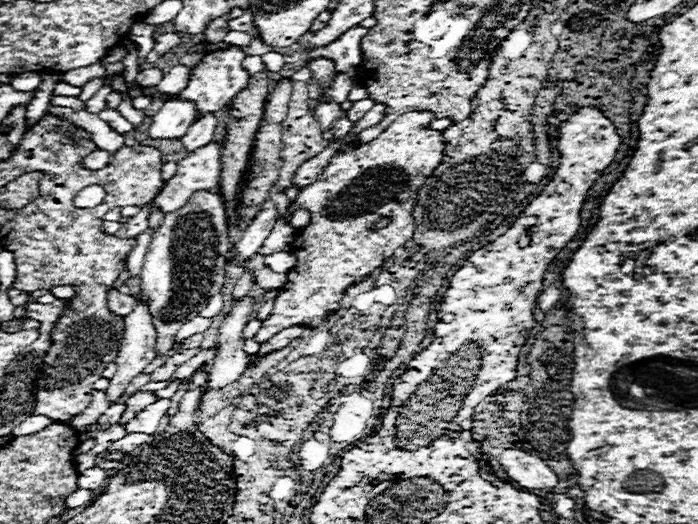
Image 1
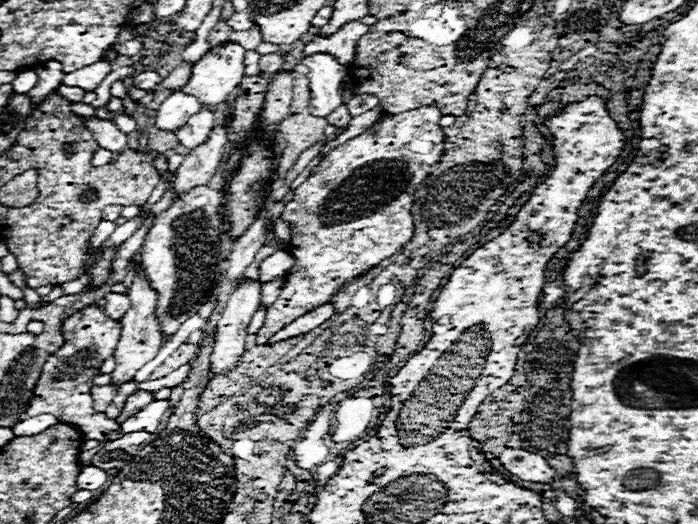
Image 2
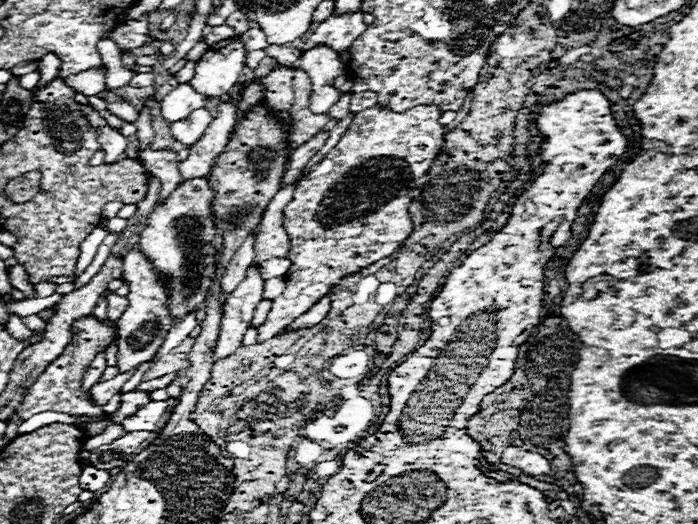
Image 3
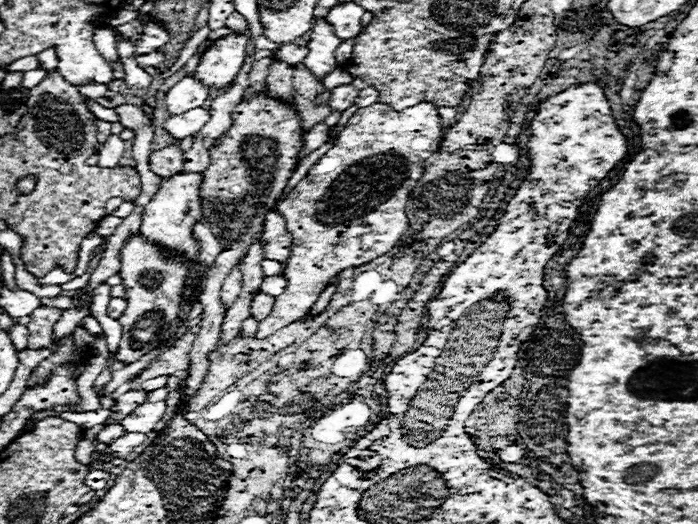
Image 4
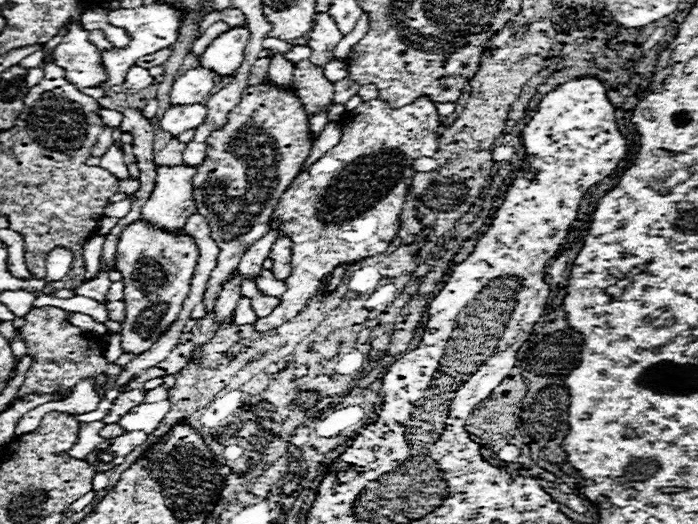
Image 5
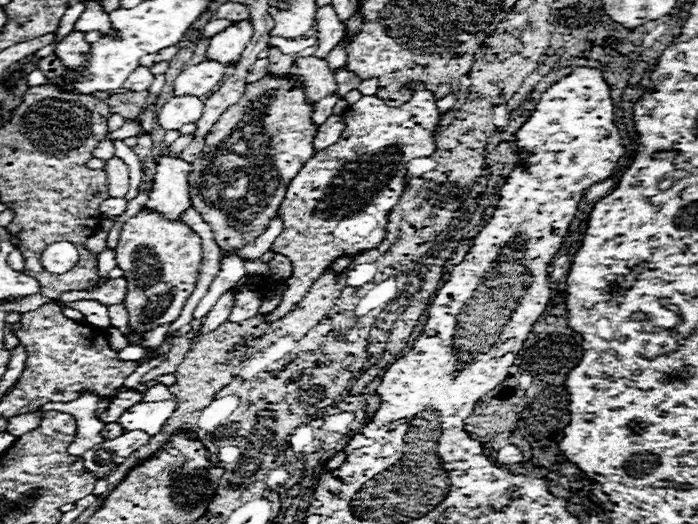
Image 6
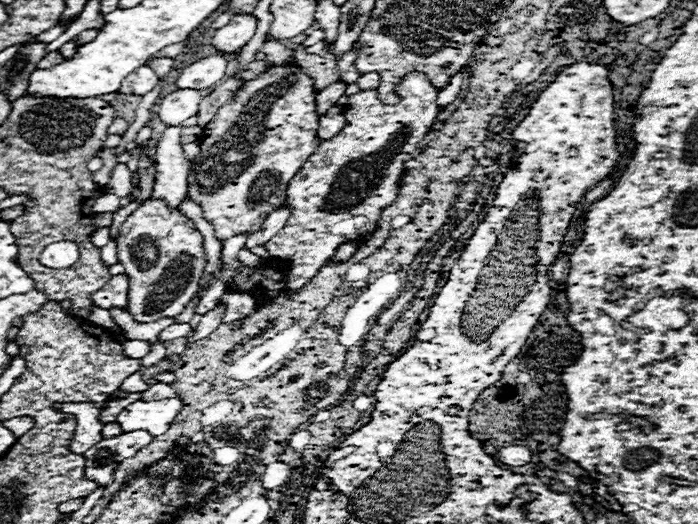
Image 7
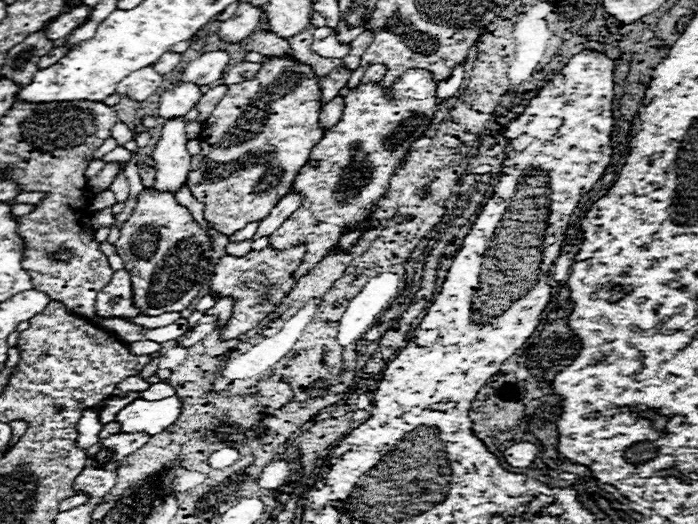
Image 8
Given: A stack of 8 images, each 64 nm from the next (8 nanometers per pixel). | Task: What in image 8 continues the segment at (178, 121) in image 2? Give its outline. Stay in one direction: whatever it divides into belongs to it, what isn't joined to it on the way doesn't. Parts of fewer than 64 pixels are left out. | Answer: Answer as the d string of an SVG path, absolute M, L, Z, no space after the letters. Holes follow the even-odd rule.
M222 50L216 52L206 52L200 58L192 60L184 72L182 72L182 82L192 82L196 86L208 86L214 84L224 76L224 68L228 66L228 54Z

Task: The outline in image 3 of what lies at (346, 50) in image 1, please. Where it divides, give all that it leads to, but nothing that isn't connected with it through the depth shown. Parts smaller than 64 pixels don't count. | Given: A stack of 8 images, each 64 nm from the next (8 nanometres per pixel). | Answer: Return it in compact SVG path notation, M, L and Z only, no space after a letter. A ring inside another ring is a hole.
M362 12L358 14L344 14L344 16L330 16L322 24L316 26L312 36L308 36L306 46L302 48L304 52L310 50L312 46L320 46L324 42L326 46L332 46L338 54L342 54L346 48L352 46L352 42L364 34L366 24L362 22Z

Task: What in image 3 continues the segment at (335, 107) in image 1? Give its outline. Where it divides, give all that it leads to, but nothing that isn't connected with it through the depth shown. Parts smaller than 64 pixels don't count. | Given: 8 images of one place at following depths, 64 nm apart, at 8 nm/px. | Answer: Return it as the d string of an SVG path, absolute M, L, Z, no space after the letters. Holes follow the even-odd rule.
M318 46L302 54L300 68L312 78L310 110L314 114L326 114L340 98L340 90L334 88L334 80L348 74L348 66L340 62L332 48Z

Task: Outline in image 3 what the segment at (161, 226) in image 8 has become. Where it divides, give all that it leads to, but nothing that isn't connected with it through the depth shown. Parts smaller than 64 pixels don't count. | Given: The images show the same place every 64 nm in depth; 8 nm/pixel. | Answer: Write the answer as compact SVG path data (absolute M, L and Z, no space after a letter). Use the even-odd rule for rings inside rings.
M138 248L130 250L124 256L124 280L130 284L130 294L128 294L128 308L116 320L118 324L118 374L124 374L132 368L138 368L140 364L152 360L162 346L172 318L168 316L166 310L166 290L164 284L158 280L158 274L150 268L150 262L140 254Z

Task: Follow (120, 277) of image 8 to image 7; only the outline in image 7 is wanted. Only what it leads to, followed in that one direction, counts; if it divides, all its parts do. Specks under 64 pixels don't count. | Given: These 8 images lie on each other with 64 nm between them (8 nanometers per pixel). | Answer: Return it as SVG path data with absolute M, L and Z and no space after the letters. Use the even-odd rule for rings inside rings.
M118 274L112 276L112 280L102 286L102 290L98 290L96 294L92 294L92 302L100 308L124 308L128 306L128 276L126 274Z

